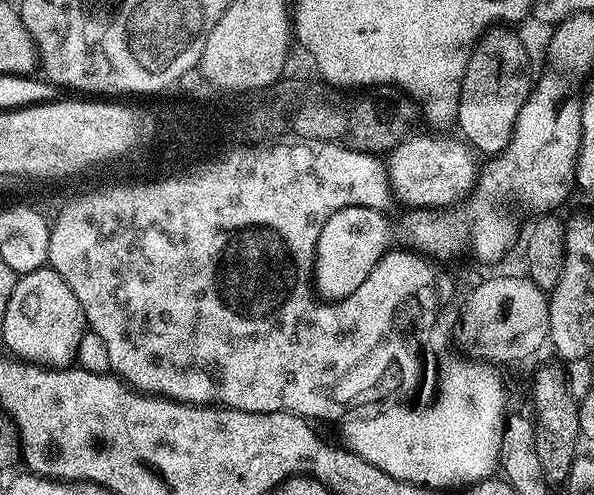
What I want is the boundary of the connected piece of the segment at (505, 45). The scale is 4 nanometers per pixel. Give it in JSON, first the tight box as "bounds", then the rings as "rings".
{"bounds":[457,29,533,158],"rings":[[[501,29],[484,32],[471,52],[459,84],[457,123],[463,131],[462,139],[476,153],[484,152],[487,158],[494,158],[506,151],[515,130],[517,114],[521,114],[521,106],[525,106],[533,91],[533,76],[528,69],[524,46],[514,31]]]}

